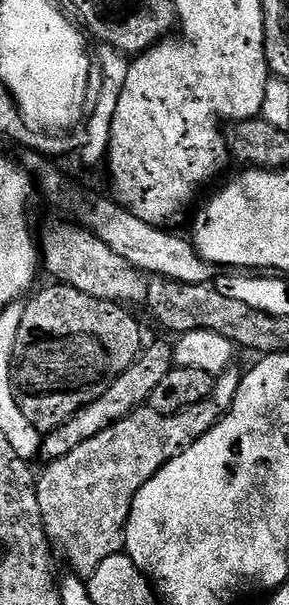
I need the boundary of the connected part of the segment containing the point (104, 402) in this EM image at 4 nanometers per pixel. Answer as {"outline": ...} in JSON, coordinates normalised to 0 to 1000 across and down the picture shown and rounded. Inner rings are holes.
{"outline":[[[509,567],[464,602],[443,605],[443,612],[429,612],[429,618],[415,618],[415,625],[401,625],[401,631],[388,631],[388,638],[374,645],[360,645],[360,651],[346,651],[346,658],[332,658],[332,664],[304,664],[287,674],[263,678],[263,684],[249,684],[249,691],[235,691],[235,698],[194,704],[194,711],[149,719],[142,759],[152,757],[149,762],[170,764],[221,757],[221,750],[249,750],[249,744],[263,744],[263,737],[304,731],[304,724],[332,724],[332,717],[360,717],[360,711],[374,711],[401,698],[443,691],[443,684],[516,669],[526,645],[540,645],[550,631],[606,607],[599,567]]]}

